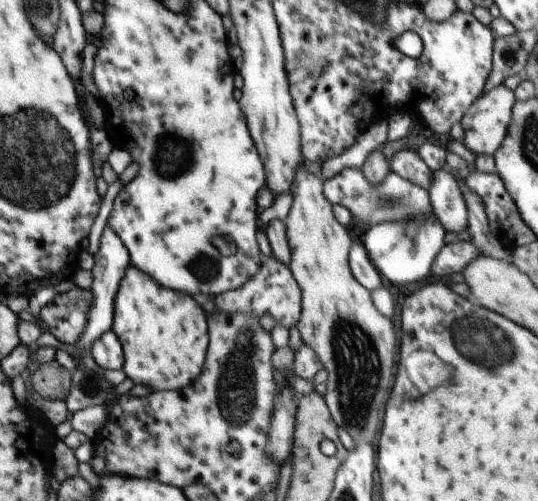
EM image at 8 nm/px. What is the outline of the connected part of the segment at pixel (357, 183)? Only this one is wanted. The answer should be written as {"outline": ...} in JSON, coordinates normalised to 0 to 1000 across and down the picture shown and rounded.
{"outline":[[[664,333],[639,337],[613,361],[602,361],[602,387],[617,409],[638,409],[643,417],[651,417],[656,433],[665,433],[665,441],[673,441],[684,453],[717,441],[758,441],[805,425],[797,379],[770,369],[770,363],[755,361],[755,355],[732,343],[721,343],[710,365],[688,365],[671,337]]]}

